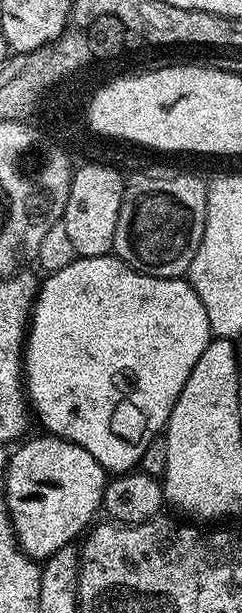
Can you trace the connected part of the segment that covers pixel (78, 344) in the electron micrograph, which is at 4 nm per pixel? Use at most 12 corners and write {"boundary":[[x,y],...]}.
{"boundary":[[78,257],[40,284],[32,414],[109,473],[207,349],[188,278]]}

